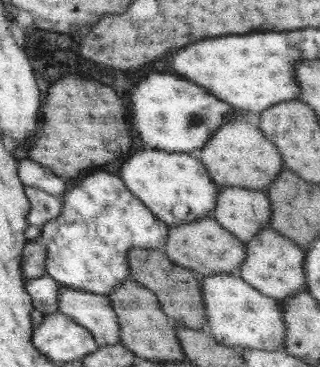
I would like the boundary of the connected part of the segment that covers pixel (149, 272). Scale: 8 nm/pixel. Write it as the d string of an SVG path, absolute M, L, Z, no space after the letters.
M132 248L127 252L127 261L131 278L157 296L161 311L168 315L175 325L205 329L205 306L199 276L187 268L174 264L160 249Z

